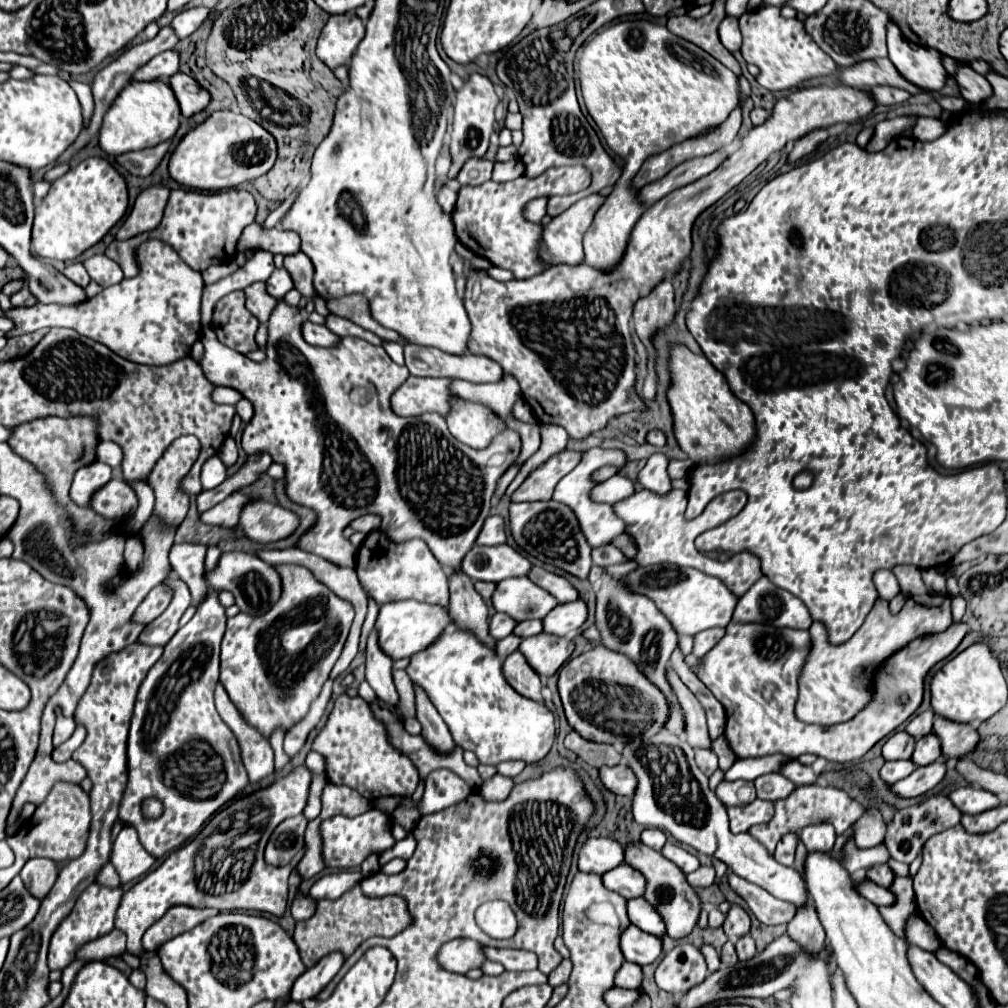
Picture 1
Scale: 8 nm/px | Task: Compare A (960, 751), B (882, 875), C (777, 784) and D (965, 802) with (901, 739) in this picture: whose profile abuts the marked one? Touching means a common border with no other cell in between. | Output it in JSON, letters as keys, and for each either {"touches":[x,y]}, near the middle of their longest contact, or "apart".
{"A":"apart","B":"apart","C":"apart","D":"apart"}

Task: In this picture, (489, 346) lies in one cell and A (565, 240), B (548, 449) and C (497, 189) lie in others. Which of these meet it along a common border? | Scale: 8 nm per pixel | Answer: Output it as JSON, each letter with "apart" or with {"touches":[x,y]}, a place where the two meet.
{"A":{"touches":[564,263]},"B":{"touches":[557,425]},"C":{"touches":[531,276]}}

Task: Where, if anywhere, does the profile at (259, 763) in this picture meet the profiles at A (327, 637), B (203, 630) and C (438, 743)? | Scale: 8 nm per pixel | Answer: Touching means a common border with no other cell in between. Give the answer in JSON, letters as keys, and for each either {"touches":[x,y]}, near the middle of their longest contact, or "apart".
{"A":{"touches":[241,712]},"B":{"touches":[232,732]},"C":"apart"}

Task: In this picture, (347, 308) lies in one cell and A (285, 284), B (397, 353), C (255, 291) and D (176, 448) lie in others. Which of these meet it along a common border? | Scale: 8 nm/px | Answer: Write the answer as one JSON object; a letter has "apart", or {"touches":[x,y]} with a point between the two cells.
{"A":"apart","B":{"touches":[393,341]},"C":"apart","D":"apart"}

